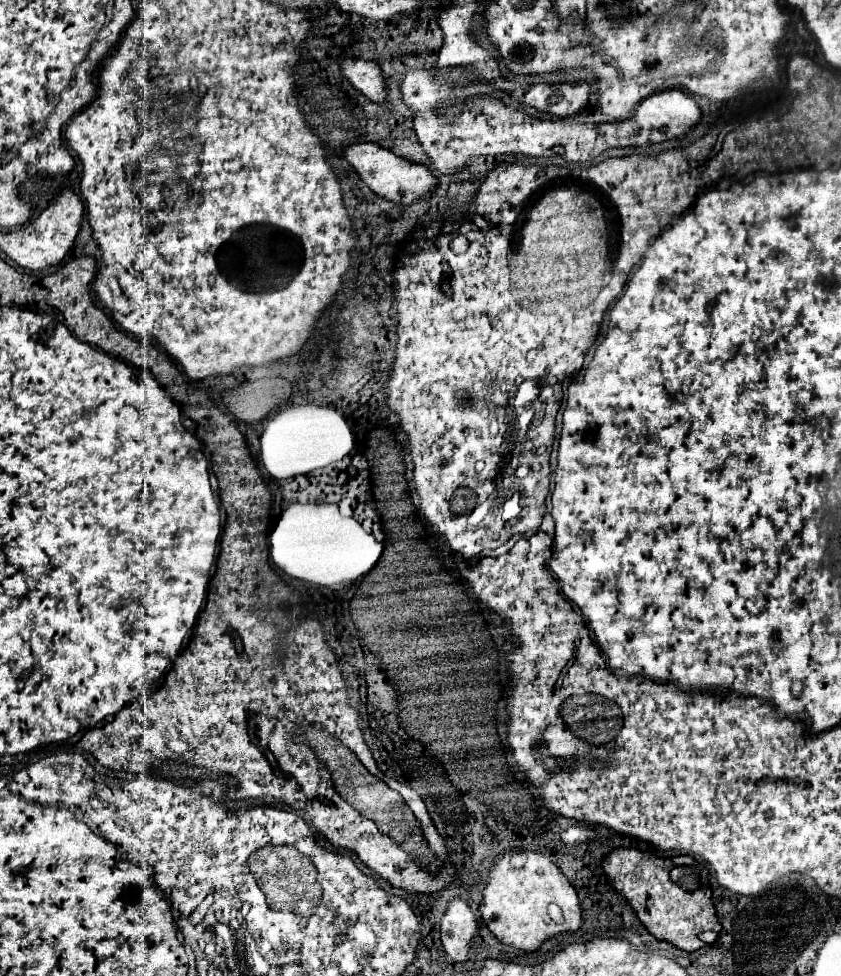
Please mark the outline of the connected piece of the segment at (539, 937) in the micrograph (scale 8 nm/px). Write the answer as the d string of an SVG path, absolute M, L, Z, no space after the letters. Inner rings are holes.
M526 852L528 860L524 868L514 868L508 856L502 856L492 872L484 890L480 914L490 932L512 948L524 952L536 952L542 942L566 932L578 932L582 928L582 910L574 886L546 856Z

